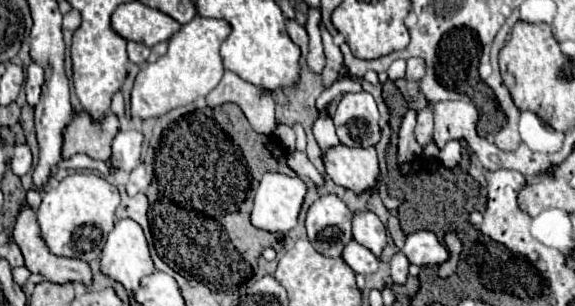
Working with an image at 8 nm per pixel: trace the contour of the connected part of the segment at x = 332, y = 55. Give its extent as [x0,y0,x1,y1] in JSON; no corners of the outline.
[320,25,342,87]

